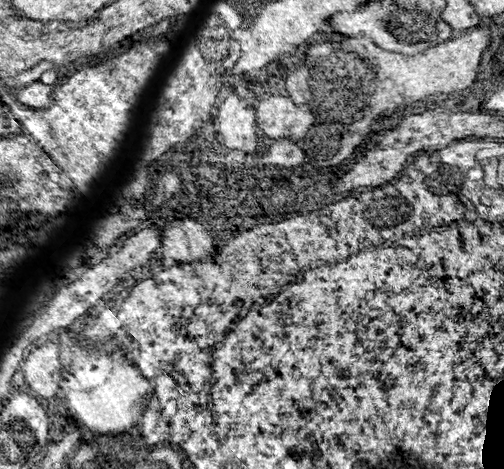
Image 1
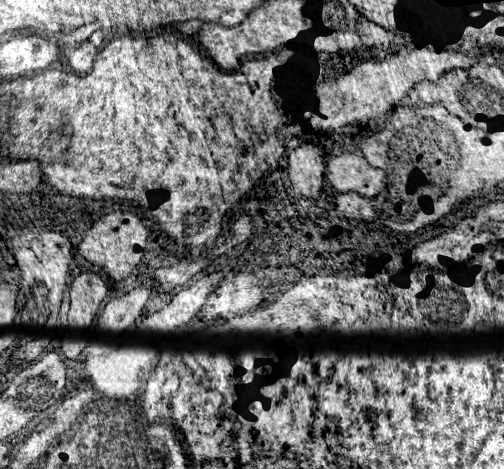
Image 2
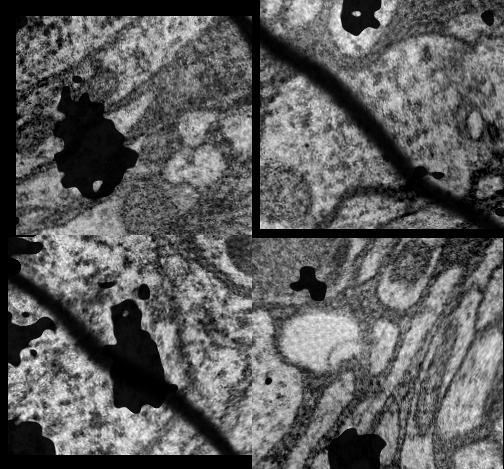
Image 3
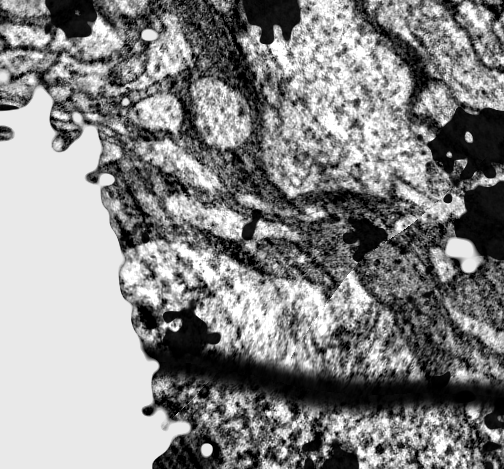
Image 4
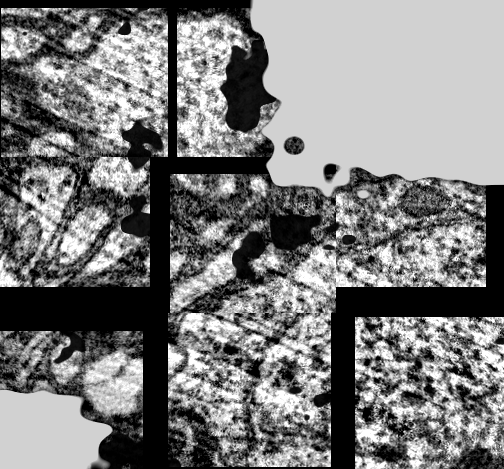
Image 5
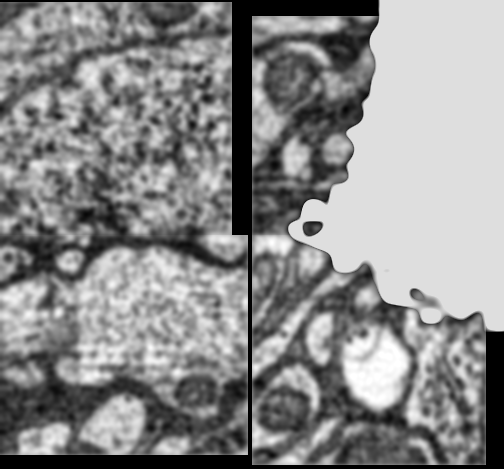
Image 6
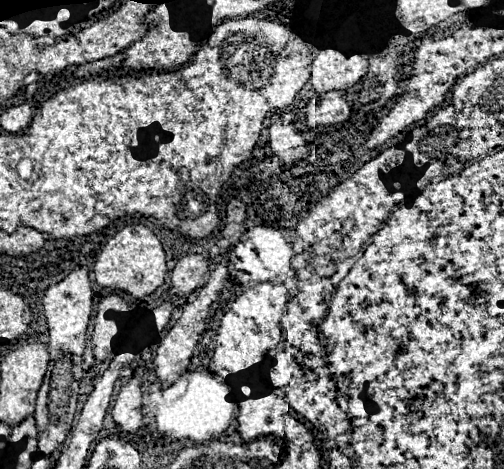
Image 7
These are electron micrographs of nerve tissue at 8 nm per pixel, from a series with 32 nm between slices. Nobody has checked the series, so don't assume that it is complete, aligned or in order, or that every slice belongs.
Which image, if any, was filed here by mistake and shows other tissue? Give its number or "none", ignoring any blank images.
none

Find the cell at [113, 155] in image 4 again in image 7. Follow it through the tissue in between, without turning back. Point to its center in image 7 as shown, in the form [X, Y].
[127, 412]

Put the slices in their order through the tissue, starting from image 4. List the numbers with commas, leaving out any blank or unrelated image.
4, 5, 2, 1, 6, 3, 7

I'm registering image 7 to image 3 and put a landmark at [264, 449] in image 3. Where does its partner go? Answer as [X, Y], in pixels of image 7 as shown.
[248, 294]

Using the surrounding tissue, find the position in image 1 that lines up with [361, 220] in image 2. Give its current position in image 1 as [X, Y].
[295, 163]

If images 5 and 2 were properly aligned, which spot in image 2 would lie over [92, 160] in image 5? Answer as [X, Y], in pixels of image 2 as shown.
[83, 230]

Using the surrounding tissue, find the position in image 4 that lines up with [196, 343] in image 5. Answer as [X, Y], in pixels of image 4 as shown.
[132, 276]

